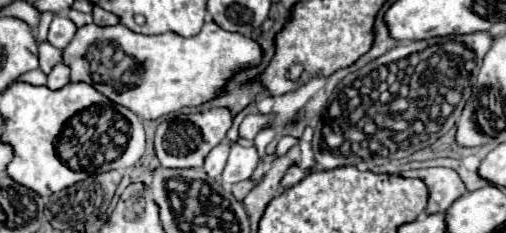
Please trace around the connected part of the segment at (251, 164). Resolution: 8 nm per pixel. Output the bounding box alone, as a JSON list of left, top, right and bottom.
[220,144,260,184]

